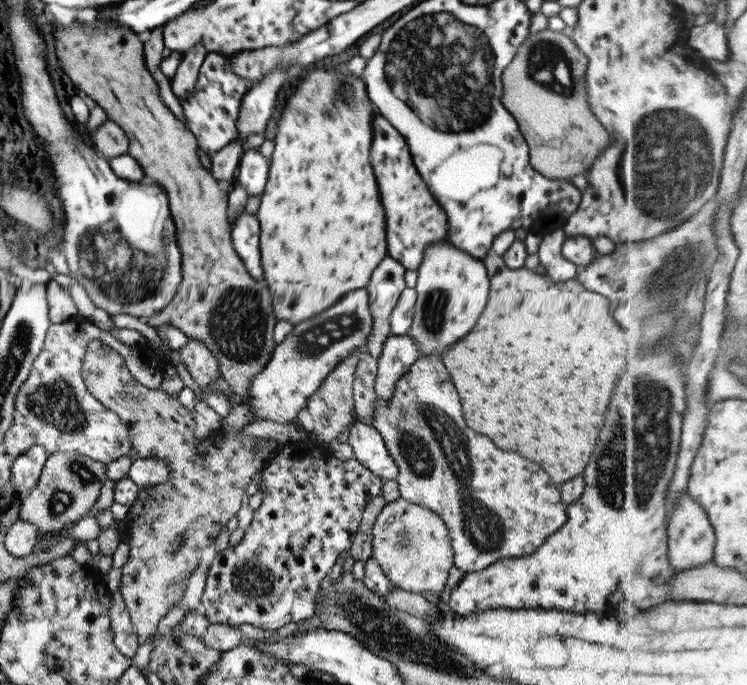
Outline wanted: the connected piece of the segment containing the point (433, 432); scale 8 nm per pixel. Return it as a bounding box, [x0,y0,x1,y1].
[368,355,567,573]

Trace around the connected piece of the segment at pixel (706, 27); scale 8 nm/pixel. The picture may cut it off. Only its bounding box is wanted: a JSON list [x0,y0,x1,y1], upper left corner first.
[689,19,731,59]

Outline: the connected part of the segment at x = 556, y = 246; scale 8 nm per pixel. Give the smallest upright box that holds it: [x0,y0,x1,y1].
[535,228,579,282]

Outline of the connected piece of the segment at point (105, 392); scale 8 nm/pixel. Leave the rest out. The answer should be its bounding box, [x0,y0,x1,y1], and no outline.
[80,341,280,644]

